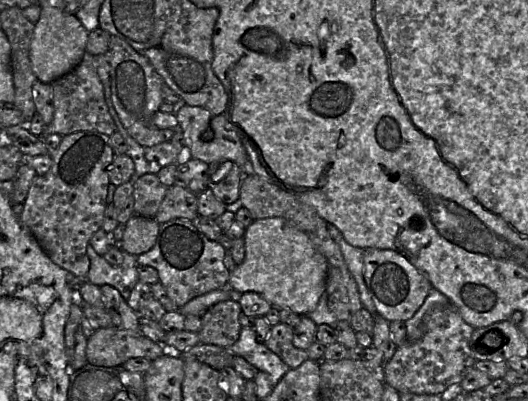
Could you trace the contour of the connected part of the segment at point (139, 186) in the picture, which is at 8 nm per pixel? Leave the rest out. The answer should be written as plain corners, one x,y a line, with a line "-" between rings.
146,173
133,182
135,214
146,218
154,218
168,187
158,178
156,173

